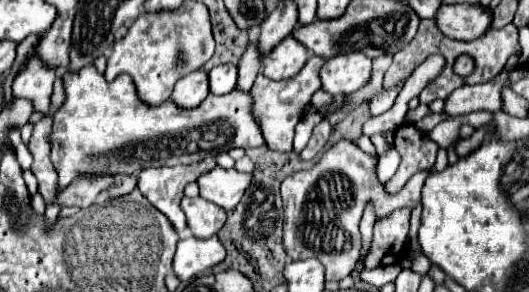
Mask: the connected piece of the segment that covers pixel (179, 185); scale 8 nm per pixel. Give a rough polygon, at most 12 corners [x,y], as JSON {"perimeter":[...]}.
{"perimeter":[[197,165],[143,169],[137,187],[171,221],[187,227],[179,201],[183,187],[213,167]]}

